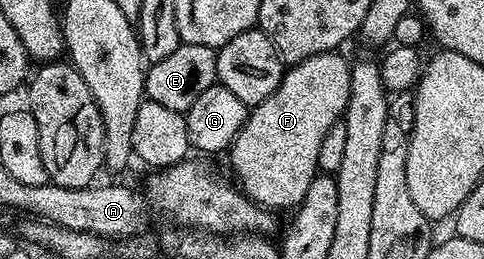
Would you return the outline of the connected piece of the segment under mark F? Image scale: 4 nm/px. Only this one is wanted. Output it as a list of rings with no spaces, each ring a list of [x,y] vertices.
[[[340,52],[316,53],[303,59],[298,65],[290,65],[284,70],[281,86],[263,103],[252,106],[246,116],[239,135],[227,150],[232,176],[242,193],[262,209],[278,211],[300,206],[305,200],[311,183],[319,175],[317,160],[319,147],[323,147],[323,135],[332,125],[338,124],[345,116],[347,99],[351,95],[351,65],[341,58]]]

